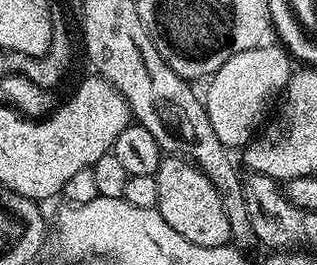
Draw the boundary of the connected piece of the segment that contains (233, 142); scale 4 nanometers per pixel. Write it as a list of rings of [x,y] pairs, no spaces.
[[[265,43],[250,51],[230,55],[230,59],[226,59],[226,63],[222,63],[222,67],[212,74],[207,82],[208,94],[205,92],[202,97],[204,110],[214,127],[214,135],[218,135],[220,142],[227,145],[229,150],[236,151],[257,136],[268,104],[283,94],[293,72],[293,58],[287,49],[276,43]]]

